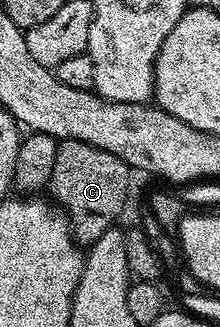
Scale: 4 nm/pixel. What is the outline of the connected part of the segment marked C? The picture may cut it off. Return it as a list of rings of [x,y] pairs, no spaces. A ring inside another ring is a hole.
[[[61,141],[56,150],[56,166],[52,166],[52,178],[48,192],[58,199],[57,207],[64,210],[74,233],[74,243],[79,246],[95,244],[108,229],[115,227],[118,215],[126,204],[130,192],[130,165],[121,156],[108,150],[100,150],[88,142]]]

